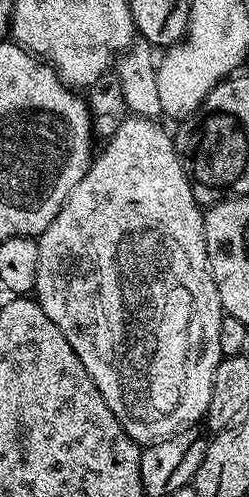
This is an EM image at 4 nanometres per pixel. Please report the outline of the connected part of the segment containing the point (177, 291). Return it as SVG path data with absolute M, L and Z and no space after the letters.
M126 116L125 122L115 131L113 137L104 142L105 150L94 156L88 171L79 179L79 183L67 195L59 215L37 238L39 247L39 271L37 272L37 287L35 299L47 311L51 323L63 331L67 343L79 355L87 375L95 383L99 395L111 407L115 419L123 427L128 437L144 447L162 441L164 437L172 437L186 427L193 427L204 418L207 407L211 403L211 387L215 379L215 367L221 362L221 348L219 347L219 323L223 316L219 291L209 273L209 260L205 246L205 218L202 206L198 205L189 186L185 168L177 158L173 146L173 138L157 126L156 120L148 117Z

